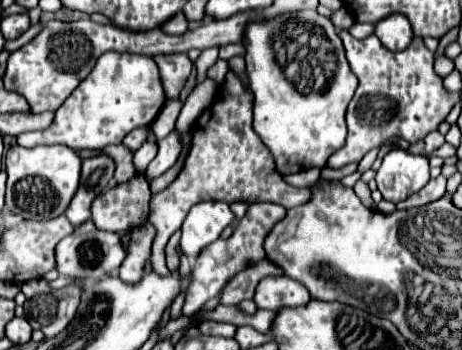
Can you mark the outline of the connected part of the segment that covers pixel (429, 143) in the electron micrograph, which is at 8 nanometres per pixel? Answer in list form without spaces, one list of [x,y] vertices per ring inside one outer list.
[[[431,131],[431,133],[425,137],[425,151],[433,151],[433,149],[439,149],[443,143],[445,143],[443,135],[441,135],[439,131]]]

